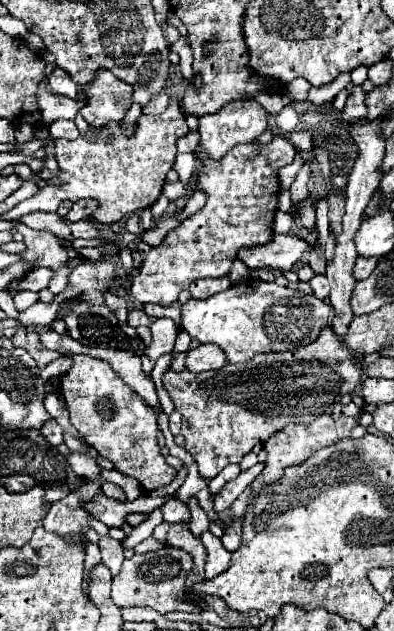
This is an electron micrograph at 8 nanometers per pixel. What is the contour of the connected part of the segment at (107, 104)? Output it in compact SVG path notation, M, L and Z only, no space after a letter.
M96 71L94 79L84 85L84 95L86 103L80 109L80 115L92 127L122 121L132 105L132 87L112 75L112 71Z

